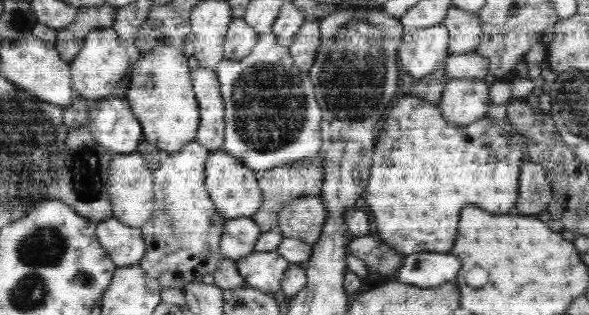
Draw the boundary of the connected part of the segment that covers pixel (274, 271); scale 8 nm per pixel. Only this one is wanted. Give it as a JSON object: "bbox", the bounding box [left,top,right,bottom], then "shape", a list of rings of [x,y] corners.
{"bbox":[235,250,291,294],"shape":[[[277,250],[252,252],[235,262],[248,286],[269,294],[281,289],[285,271],[291,265]]]}

